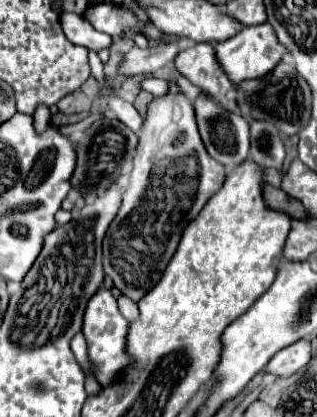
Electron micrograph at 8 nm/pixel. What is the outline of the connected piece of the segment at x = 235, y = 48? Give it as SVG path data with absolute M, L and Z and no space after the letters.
M268 22L260 24L260 26L242 26L236 36L232 36L226 42L216 46L218 62L222 64L222 68L228 74L228 78L232 82L236 82L236 84L242 82L242 80L262 78L264 74L272 72L276 68L276 64L282 62L284 54L288 54L288 50L284 48L284 44L278 42L276 32L272 30L272 26Z

